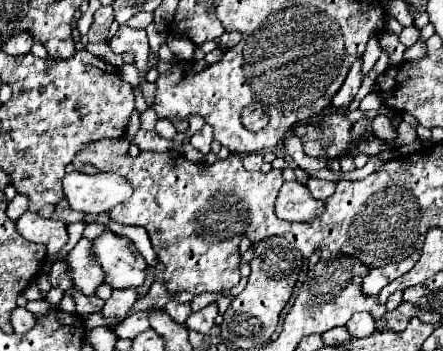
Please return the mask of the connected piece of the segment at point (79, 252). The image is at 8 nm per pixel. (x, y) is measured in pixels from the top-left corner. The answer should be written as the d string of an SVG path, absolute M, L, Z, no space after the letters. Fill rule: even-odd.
M81 238L75 248L67 254L67 262L71 266L73 284L87 296L95 294L95 288L103 284L103 270L97 264L97 258L91 248L91 240Z

